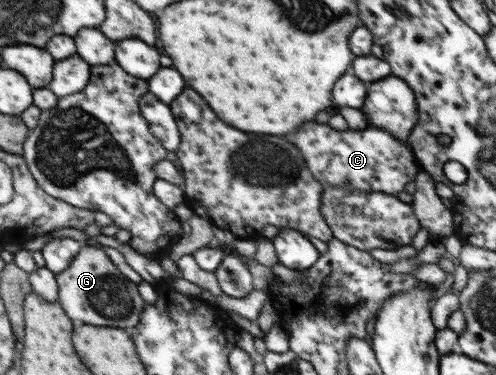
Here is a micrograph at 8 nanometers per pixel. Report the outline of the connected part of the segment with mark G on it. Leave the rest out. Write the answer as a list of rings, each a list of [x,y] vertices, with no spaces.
[[[88,243],[81,249],[67,269],[55,275],[59,286],[58,302],[65,314],[78,324],[93,326],[115,326],[131,329],[140,324],[145,304],[137,284],[127,279],[109,259],[109,256],[94,243]]]

